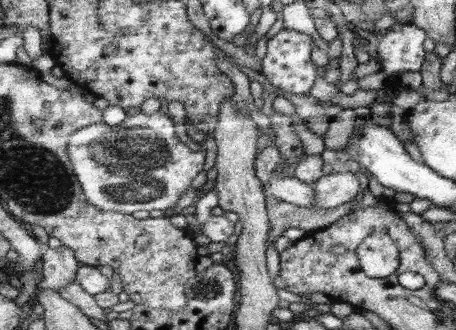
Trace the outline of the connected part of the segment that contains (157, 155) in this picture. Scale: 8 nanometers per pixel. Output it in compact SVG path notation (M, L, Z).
M142 112L128 115L119 125L110 126L104 121L83 127L71 135L70 146L71 163L74 165L75 175L82 185L84 196L91 204L112 213L132 215L136 211L166 211L172 209L180 199L187 194L194 178L204 167L206 151L190 151L176 135L174 123L168 115L154 113L151 115Z

